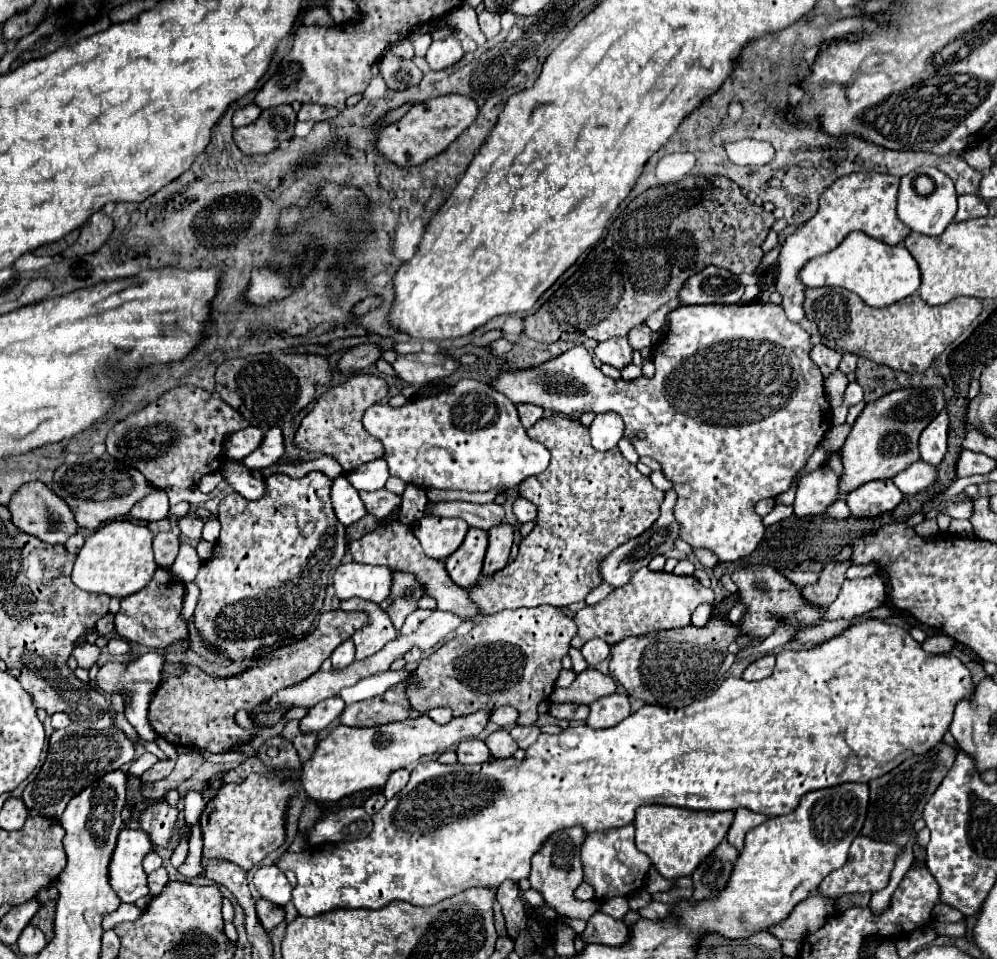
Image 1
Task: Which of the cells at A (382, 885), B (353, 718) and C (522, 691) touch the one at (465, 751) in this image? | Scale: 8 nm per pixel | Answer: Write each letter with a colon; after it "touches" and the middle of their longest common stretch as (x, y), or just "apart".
A: touches (472, 763)
B: apart
C: apart

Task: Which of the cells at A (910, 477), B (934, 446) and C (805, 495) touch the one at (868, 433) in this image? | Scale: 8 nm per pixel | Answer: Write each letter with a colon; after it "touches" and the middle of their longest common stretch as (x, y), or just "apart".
A: touches (906, 468)
B: touches (923, 429)
C: touches (838, 487)

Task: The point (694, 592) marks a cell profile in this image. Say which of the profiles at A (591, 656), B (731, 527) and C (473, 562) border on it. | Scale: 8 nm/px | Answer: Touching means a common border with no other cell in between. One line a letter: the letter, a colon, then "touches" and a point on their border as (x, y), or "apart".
A: touches (594, 638)
B: apart
C: apart

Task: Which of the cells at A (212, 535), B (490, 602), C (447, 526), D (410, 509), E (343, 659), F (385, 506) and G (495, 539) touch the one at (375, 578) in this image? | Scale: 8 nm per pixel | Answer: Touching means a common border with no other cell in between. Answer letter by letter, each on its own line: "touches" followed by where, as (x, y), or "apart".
A: apart
B: apart
C: apart
D: apart
E: apart
F: apart
G: apart

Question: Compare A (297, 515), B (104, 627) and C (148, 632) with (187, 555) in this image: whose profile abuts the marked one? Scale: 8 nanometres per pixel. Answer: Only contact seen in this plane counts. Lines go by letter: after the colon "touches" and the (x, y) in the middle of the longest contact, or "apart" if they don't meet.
A: touches (197, 571)
B: apart
C: touches (177, 576)

